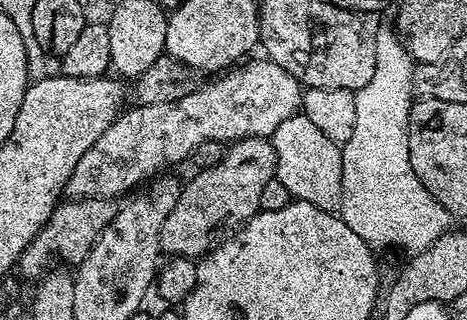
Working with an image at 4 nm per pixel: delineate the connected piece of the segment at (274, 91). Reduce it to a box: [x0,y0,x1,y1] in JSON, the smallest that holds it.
[65,56,304,200]

